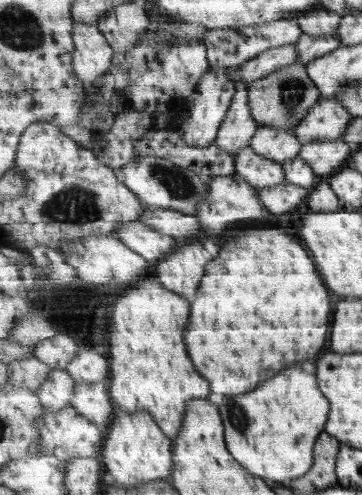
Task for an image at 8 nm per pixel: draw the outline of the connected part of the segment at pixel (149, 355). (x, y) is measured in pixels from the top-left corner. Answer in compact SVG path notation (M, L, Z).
M154 274L152 276L147 276L142 278L140 281L137 281L131 284L131 289L123 294L118 294L118 301L110 307L110 311L114 313L110 313L110 319L108 321L112 321L112 325L108 327L108 336L109 336L109 351L108 356L110 360L110 375L109 375L109 392L110 396L113 397L113 401L116 406L122 407L122 409L128 411L129 413L138 413L138 411L148 411L150 415L152 415L160 425L160 428L165 432L165 435L168 436L172 441L178 439L178 435L182 433L182 427L184 427L184 422L186 419L186 409L190 405L191 401L194 399L208 399L210 397L210 383L206 381L205 376L201 374L197 370L193 359L190 357L188 347L185 342L185 331L188 330L189 327L189 319L190 317L190 301L188 299L184 299L182 295L176 293L175 291L170 291L168 288L163 286L163 283L157 278Z

